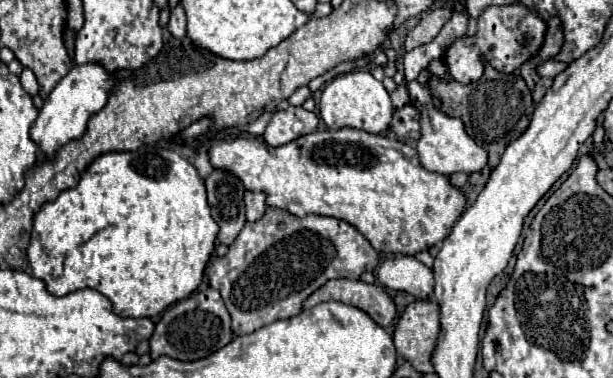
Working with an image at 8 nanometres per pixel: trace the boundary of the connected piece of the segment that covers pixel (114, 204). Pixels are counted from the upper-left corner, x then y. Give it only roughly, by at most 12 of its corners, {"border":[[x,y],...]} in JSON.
{"border":[[173,148],[99,156],[33,218],[53,296],[153,318],[219,226]]}

